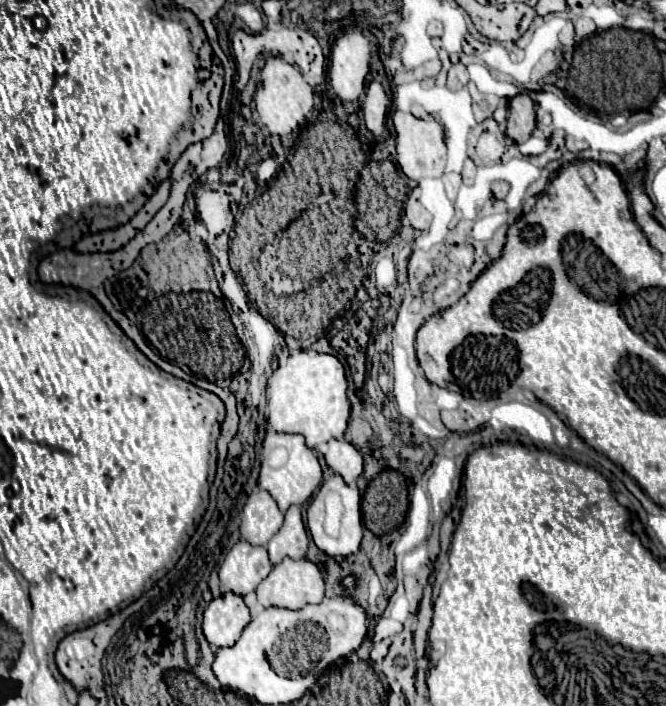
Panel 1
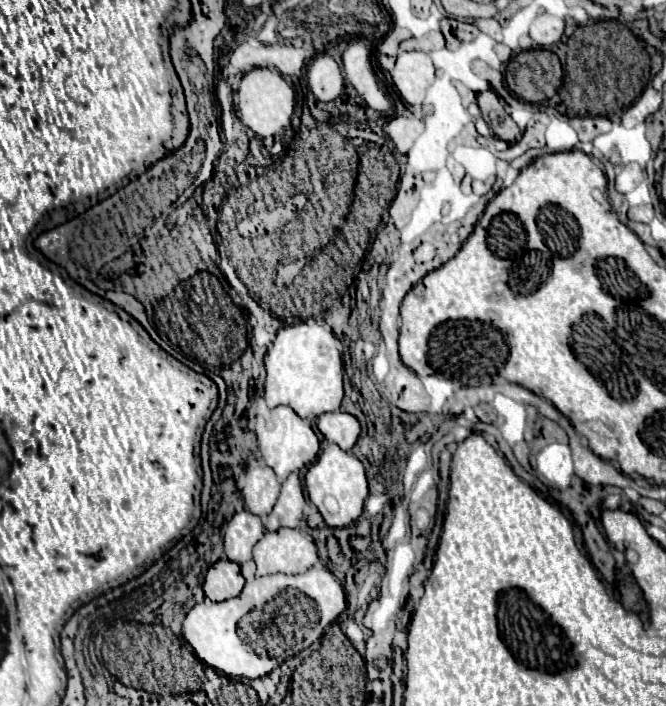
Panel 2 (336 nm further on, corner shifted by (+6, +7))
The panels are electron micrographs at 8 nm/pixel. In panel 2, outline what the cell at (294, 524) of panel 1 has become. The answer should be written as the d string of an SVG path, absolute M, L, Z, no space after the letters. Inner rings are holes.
M290 474L282 484L282 492L274 504L274 510L268 514L266 530L274 532L280 528L298 528L304 516L304 504L306 500L298 474Z

